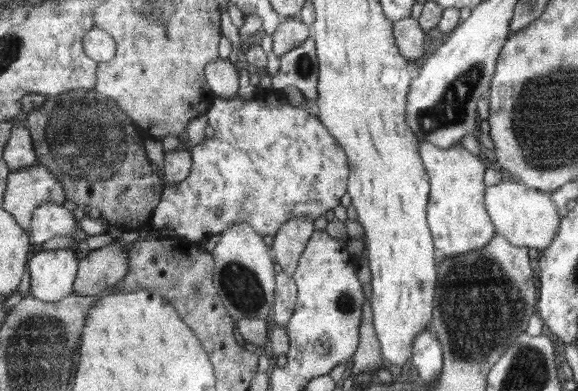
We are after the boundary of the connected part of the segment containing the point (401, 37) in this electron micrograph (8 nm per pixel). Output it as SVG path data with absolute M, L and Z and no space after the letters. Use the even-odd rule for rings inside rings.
M410 16L398 18L391 23L392 37L400 55L408 65L416 64L423 56L424 32L418 27L417 21Z

